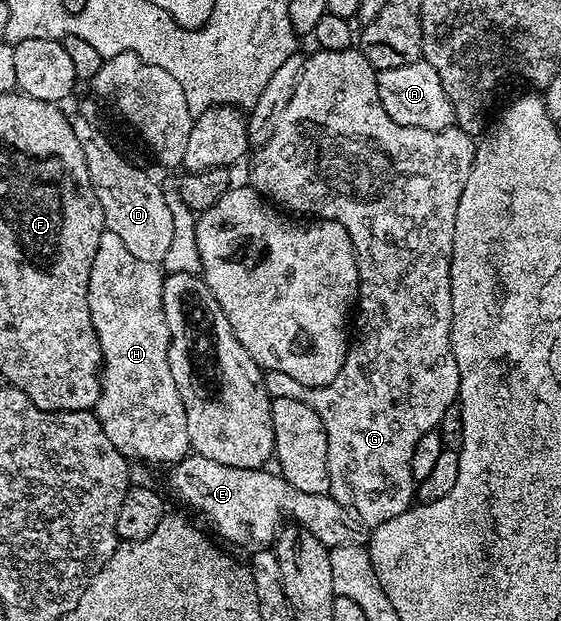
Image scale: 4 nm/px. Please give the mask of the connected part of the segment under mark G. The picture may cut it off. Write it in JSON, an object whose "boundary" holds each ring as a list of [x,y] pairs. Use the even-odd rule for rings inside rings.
{"boundary":[[[357,49],[318,50],[302,63],[302,71],[298,73],[298,81],[290,91],[290,99],[286,107],[273,119],[272,129],[265,135],[266,143],[258,150],[254,163],[250,166],[249,185],[263,199],[271,198],[290,210],[303,210],[310,216],[325,216],[346,229],[358,260],[358,292],[356,295],[356,314],[358,310],[358,339],[349,343],[346,361],[340,372],[326,386],[310,388],[305,391],[304,401],[311,410],[318,413],[322,422],[322,430],[326,433],[326,476],[328,494],[339,507],[351,510],[367,528],[373,528],[400,516],[412,505],[412,482],[410,461],[414,455],[414,445],[430,430],[435,429],[442,419],[447,417],[446,410],[455,405],[458,396],[458,371],[448,361],[448,338],[438,331],[438,318],[434,315],[434,306],[430,303],[430,293],[434,290],[434,241],[438,238],[438,229],[442,226],[442,213],[449,211],[458,201],[458,193],[462,190],[462,180],[472,157],[472,138],[457,128],[448,130],[417,130],[411,126],[401,126],[390,119],[382,107],[376,104],[374,75],[376,71],[364,55]]]}

